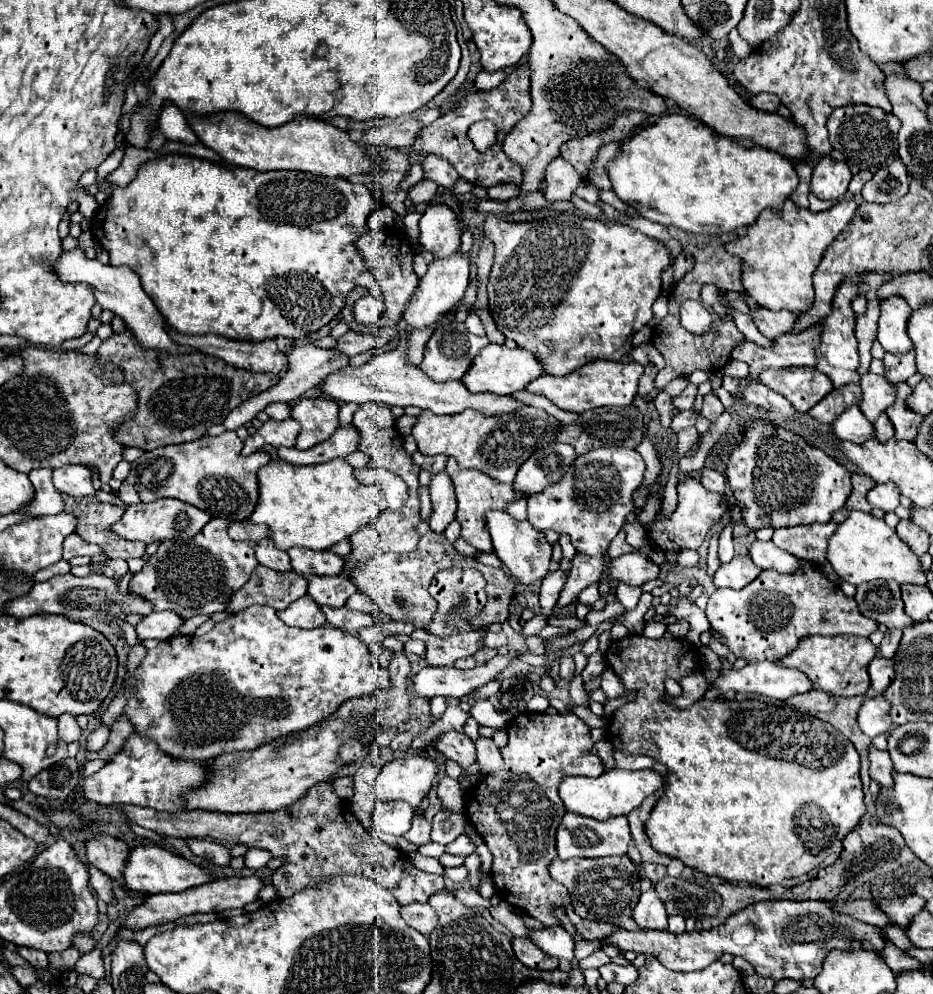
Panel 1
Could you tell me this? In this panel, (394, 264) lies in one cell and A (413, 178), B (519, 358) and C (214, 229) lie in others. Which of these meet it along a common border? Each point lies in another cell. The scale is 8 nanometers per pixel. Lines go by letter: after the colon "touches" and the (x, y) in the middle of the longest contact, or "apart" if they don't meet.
A: apart
B: apart
C: touches (362, 255)

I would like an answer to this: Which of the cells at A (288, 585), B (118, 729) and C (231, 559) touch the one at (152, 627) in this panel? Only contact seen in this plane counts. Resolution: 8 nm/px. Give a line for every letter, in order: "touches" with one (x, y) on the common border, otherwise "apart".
A: apart
B: apart
C: touches (171, 610)

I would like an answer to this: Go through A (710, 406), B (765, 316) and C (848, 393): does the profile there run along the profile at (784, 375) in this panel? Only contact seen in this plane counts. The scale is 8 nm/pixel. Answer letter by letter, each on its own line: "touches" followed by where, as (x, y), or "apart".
A: apart
B: apart
C: touches (819, 401)

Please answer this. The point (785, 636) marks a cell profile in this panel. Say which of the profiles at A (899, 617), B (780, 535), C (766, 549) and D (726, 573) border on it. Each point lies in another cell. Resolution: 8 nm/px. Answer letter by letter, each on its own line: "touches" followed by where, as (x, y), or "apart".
A: touches (862, 613)
B: touches (810, 561)
C: touches (782, 572)
D: touches (742, 587)

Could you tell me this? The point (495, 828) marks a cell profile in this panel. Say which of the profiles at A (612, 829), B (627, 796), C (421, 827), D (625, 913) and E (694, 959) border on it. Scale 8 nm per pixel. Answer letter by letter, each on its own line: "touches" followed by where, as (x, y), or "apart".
A: touches (556, 833)
B: touches (572, 775)
C: apart
D: touches (571, 902)
E: touches (612, 932)

